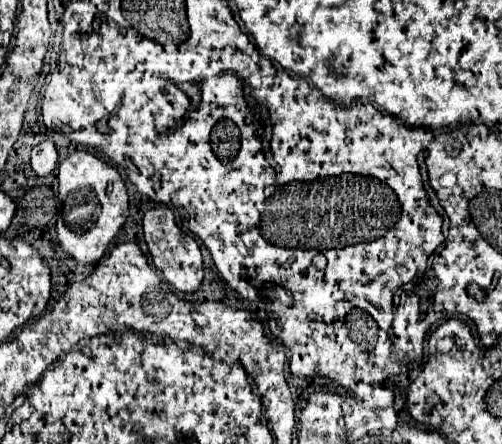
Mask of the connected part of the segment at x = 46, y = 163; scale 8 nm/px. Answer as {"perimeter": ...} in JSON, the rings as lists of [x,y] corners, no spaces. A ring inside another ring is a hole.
{"perimeter":[[[44,140],[32,150],[32,168],[38,176],[48,176],[56,168],[56,162],[58,162],[58,152],[52,140]]]}

